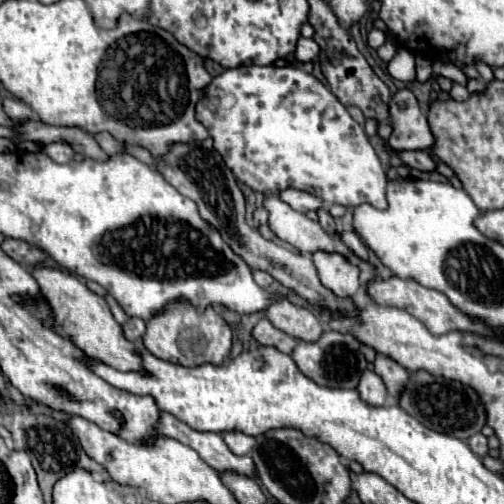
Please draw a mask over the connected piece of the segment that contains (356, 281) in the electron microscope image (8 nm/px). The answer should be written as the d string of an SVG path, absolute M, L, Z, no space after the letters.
M316 251L314 265L318 269L322 285L330 287L336 295L352 297L360 289L360 269L344 255Z

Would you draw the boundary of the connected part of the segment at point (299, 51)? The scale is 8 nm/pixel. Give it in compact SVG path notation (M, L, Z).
M306 37L298 39L298 47L296 47L296 59L298 61L302 61L302 63L312 61L318 53L320 53L320 47L314 39L306 39Z

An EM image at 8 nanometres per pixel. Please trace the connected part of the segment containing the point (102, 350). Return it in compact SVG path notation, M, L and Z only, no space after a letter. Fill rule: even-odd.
M40 267L40 269L32 271L32 277L38 281L44 297L50 301L50 307L56 317L54 329L62 337L72 339L82 351L86 351L86 355L90 355L92 359L102 361L118 371L144 373L142 355L138 353L140 345L122 335L122 325L114 319L104 297L98 297L80 279L76 279L74 275L68 275L66 271L60 271L60 269Z

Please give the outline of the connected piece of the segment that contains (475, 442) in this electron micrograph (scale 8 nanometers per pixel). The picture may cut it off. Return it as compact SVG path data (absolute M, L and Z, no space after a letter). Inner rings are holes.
M482 433L472 435L472 437L468 439L468 445L470 445L470 449L472 449L478 457L484 457L484 455L488 453L488 439L486 439Z

